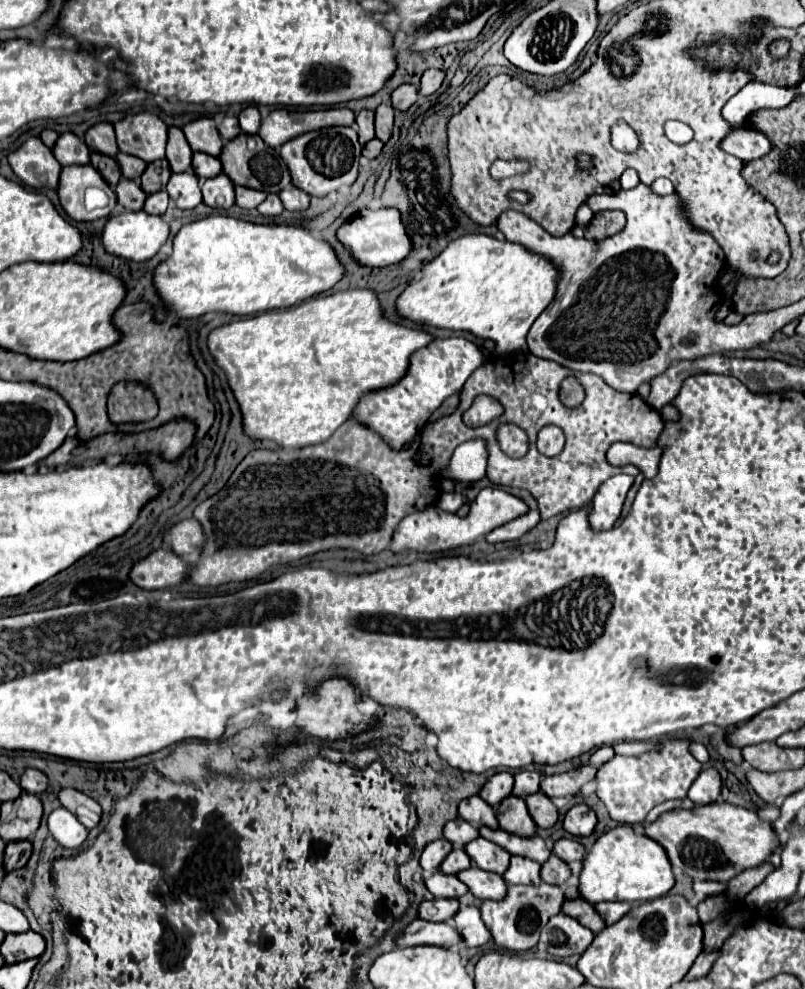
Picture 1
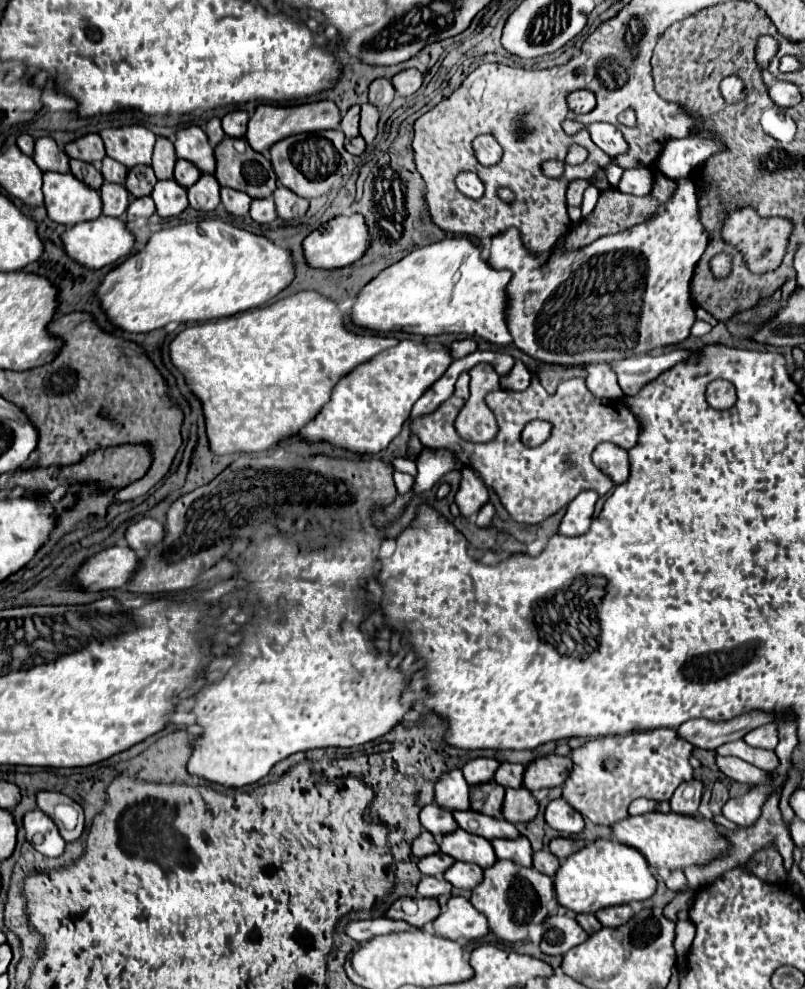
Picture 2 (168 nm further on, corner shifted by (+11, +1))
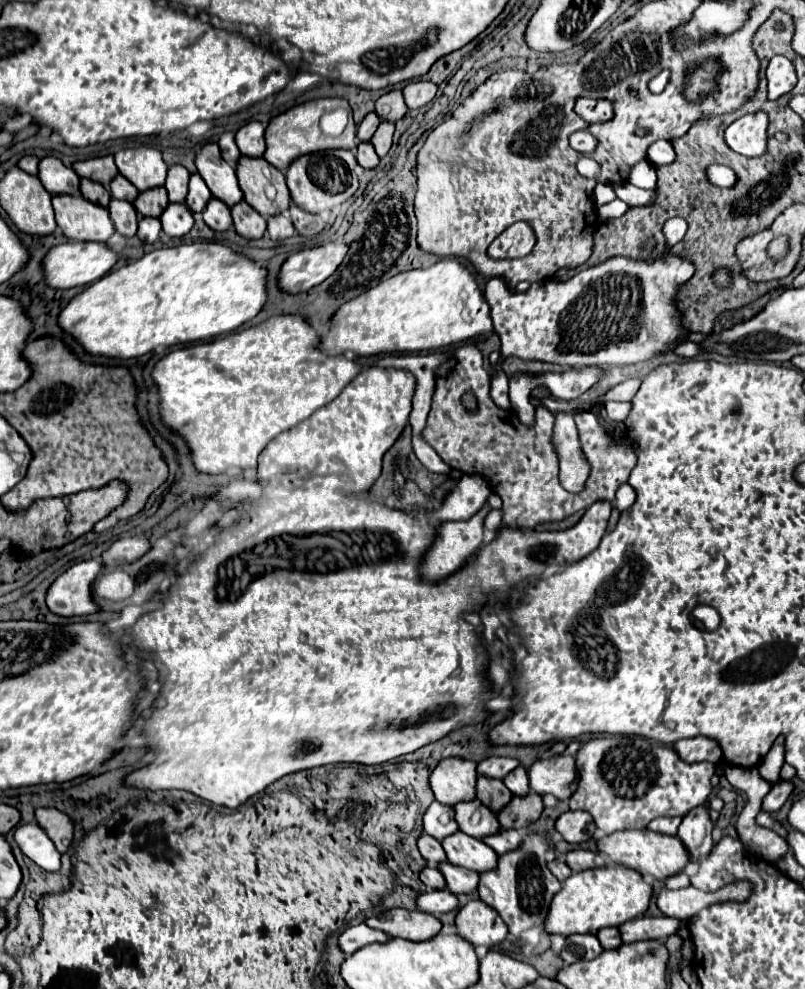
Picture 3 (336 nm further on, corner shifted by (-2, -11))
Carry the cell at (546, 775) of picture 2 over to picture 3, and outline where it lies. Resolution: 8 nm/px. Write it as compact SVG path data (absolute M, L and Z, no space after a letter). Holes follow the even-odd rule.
M567 753L553 755L549 759L539 759L529 767L529 785L535 793L551 793L557 799L569 799L575 791L575 759Z

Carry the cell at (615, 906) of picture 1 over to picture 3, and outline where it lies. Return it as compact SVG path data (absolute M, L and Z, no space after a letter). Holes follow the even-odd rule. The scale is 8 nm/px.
M637 917L619 927L623 943L635 943L635 941L647 941L647 939L665 939L673 935L679 927L685 923L679 923L679 919L667 919L667 917Z

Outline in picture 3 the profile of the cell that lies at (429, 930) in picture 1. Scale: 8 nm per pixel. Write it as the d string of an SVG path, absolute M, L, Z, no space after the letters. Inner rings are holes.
M365 923L361 925L355 925L355 927L347 927L337 943L339 943L339 949L345 953L345 955L351 955L355 953L359 947L365 947L367 943L383 943L387 939L387 935L383 931L377 931L377 929L371 929L367 927Z

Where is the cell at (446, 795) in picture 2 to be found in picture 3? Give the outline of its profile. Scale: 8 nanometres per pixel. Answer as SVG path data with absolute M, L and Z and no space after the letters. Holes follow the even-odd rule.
M461 757L443 759L431 773L431 791L435 799L447 805L475 797L477 763Z

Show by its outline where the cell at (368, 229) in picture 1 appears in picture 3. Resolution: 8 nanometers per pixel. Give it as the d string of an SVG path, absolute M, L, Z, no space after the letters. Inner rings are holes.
M327 243L289 255L279 269L279 289L289 295L309 291L327 279L327 275L335 273L335 267L339 267L345 253L347 247L343 247L343 243Z

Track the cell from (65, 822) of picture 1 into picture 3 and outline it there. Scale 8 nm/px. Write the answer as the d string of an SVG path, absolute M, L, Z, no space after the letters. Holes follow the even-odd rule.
M37 823L15 827L13 841L19 845L21 853L41 869L45 871L61 869L61 853L55 851L55 845L51 843L51 839L47 839L45 831Z

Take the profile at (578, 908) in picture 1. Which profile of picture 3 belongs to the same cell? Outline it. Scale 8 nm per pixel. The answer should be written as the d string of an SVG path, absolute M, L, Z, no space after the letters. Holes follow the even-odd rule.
M607 927L607 929L601 929L597 933L597 939L599 943L605 947L605 949L617 949L623 941L621 941L621 933L617 927Z

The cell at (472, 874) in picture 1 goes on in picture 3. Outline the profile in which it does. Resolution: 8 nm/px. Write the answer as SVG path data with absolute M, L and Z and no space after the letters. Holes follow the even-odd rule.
M449 861L439 863L437 869L445 877L447 889L451 893L455 893L455 895L473 893L477 889L477 885L479 885L479 873L469 871L469 869L463 869L463 867L457 867L457 865L451 865Z

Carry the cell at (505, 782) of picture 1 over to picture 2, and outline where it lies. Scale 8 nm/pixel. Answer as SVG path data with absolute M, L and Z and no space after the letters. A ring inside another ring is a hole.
M478 757L470 763L464 765L462 773L464 773L464 779L468 781L470 787L476 787L480 783L488 783L494 779L494 771L498 769L498 761L496 759L486 759L486 757Z

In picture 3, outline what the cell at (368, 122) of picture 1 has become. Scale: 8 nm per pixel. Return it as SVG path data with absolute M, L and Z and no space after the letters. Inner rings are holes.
M369 113L369 115L361 121L361 125L359 125L359 129L357 129L359 141L369 141L369 139L373 137L373 133L377 131L379 123L381 123L381 119L377 117L377 113Z

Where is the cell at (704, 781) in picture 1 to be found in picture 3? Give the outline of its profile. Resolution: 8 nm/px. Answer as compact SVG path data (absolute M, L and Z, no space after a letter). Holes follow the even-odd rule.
M695 807L695 811L689 811L677 831L679 841L683 843L683 847L687 849L691 861L695 863L701 855L707 855L713 847L713 839L711 839L711 829L713 823L709 819L709 813L703 807Z

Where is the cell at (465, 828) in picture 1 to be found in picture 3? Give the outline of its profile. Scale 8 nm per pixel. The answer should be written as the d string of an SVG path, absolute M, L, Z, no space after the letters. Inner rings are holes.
M433 801L429 805L429 809L425 811L425 817L423 817L423 827L425 831L435 837L437 841L443 841L447 835L455 833L459 827L457 827L457 821L455 821L455 811L453 807L449 805L443 805L439 801Z

